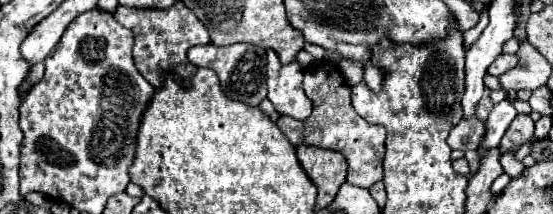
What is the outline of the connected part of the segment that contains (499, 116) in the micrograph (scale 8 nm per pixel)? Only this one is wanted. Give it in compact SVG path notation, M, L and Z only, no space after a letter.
M502 100L500 104L494 104L494 108L488 114L486 120L486 136L482 140L482 144L478 146L478 156L482 158L484 152L490 152L492 148L498 148L506 128L510 126L510 122L514 120L516 110L508 100Z

